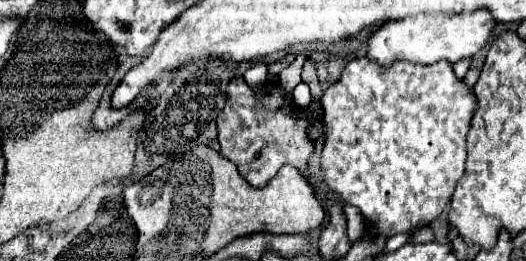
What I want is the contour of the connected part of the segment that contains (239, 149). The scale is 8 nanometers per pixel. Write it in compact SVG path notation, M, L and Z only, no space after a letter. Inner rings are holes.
M234 78L228 86L228 98L224 110L216 118L220 154L238 166L238 172L248 182L260 182L266 186L280 166L296 166L302 174L308 170L308 158L314 152L314 144L306 136L308 120L296 114L296 106L286 102L280 90L266 84L262 90L250 90L244 78Z

